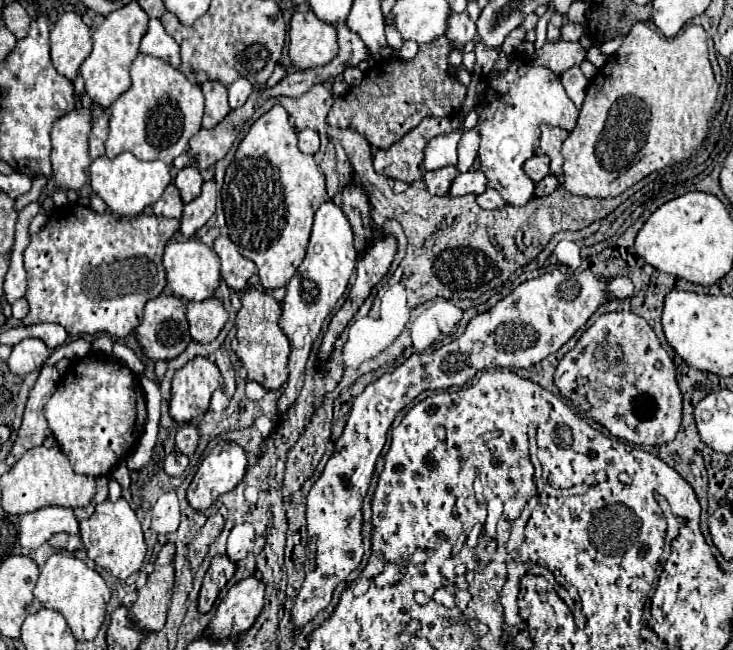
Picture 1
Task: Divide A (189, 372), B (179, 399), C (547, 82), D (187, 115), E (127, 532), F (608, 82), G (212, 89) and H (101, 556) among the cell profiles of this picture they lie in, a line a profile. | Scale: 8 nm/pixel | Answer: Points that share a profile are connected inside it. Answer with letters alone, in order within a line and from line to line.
A B
C
D
E H
F
G

